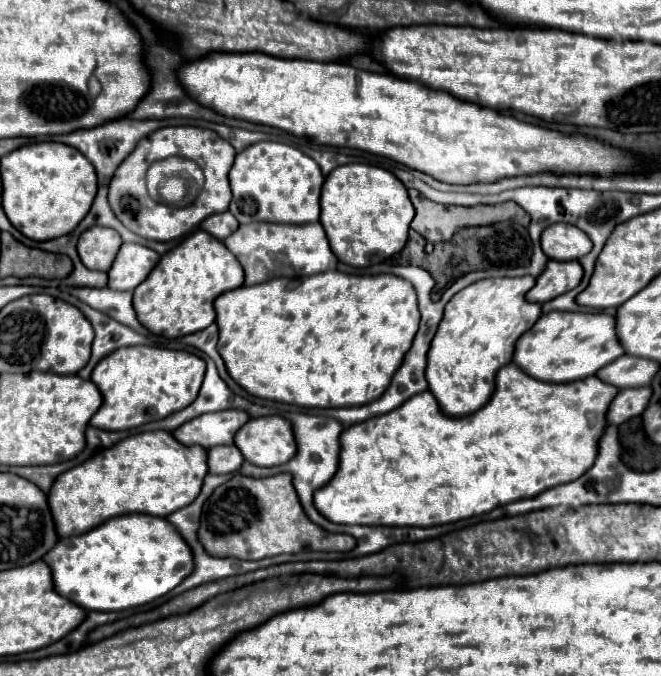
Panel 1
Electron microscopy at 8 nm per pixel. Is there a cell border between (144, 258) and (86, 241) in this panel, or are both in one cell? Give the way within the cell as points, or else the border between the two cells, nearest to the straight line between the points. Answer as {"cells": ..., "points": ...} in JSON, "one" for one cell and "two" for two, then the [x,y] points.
{"cells":"two","points":[[107,272],[111,268],[111,265],[113,264],[115,257],[117,256],[117,251],[119,251],[121,245],[124,242]]}

